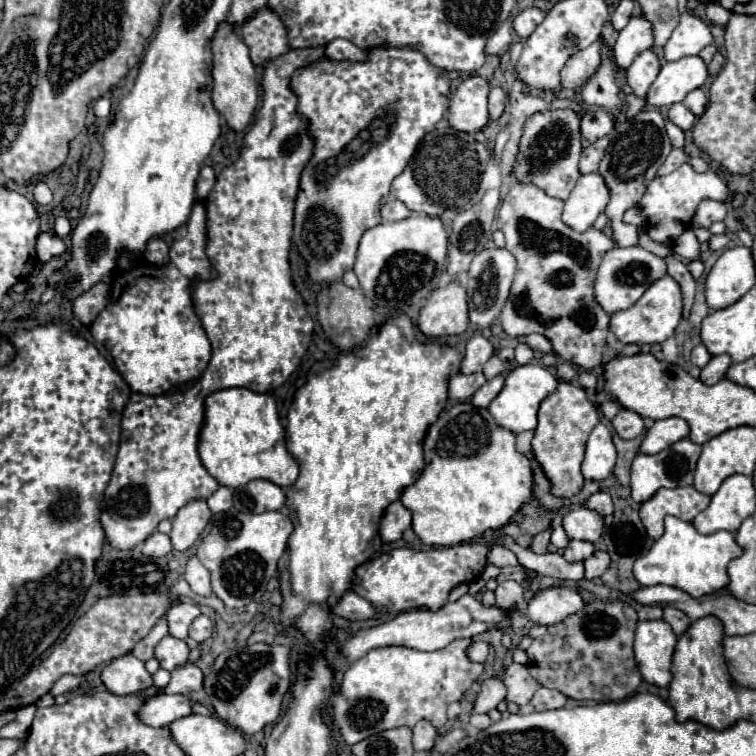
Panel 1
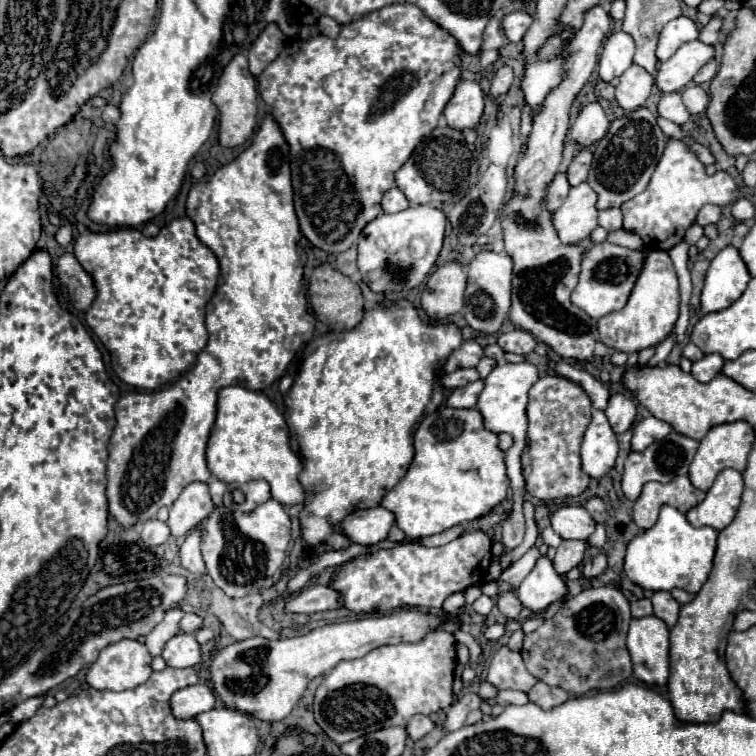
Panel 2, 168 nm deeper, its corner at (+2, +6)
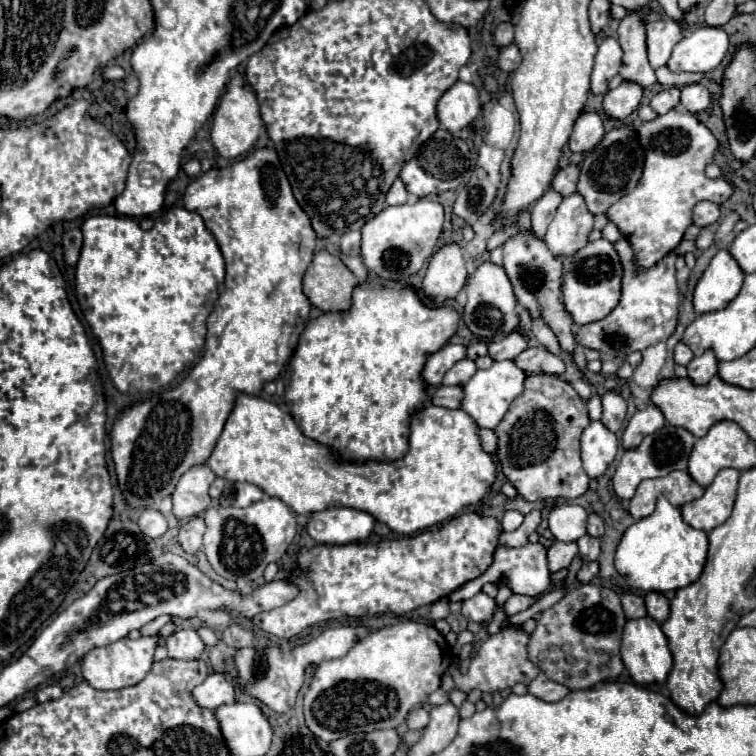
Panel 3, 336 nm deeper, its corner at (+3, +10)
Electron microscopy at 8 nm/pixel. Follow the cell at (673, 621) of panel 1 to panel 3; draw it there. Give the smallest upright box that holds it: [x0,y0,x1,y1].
[645,592,669,624]

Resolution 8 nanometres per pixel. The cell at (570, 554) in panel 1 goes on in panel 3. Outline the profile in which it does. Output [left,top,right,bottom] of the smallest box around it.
[547,542,577,572]

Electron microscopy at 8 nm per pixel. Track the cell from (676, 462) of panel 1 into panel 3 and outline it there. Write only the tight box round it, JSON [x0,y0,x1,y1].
[613,426,695,498]

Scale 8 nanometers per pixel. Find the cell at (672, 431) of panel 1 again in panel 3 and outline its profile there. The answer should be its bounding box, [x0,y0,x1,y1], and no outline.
[623,404,665,450]

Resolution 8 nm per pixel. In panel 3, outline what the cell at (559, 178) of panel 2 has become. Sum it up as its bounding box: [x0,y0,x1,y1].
[531,188,563,238]

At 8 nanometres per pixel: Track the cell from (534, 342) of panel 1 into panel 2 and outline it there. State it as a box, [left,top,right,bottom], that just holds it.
[498,328,536,354]

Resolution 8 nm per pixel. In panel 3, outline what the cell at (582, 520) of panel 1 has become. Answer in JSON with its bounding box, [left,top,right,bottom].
[549,504,587,542]

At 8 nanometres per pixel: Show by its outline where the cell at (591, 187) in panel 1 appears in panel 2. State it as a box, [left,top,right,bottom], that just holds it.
[552,182,598,244]

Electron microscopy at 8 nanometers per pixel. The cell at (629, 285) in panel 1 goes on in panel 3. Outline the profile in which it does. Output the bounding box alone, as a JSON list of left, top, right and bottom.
[563,238,623,324]

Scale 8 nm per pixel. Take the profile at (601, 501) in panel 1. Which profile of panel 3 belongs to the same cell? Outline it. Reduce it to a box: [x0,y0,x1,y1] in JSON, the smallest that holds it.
[587,514,605,536]

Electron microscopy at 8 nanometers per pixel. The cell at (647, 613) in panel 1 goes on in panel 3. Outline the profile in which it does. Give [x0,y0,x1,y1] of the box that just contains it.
[621,594,647,618]

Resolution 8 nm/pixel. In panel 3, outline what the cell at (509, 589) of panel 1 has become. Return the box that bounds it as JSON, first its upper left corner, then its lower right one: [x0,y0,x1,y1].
[503,594,535,616]

